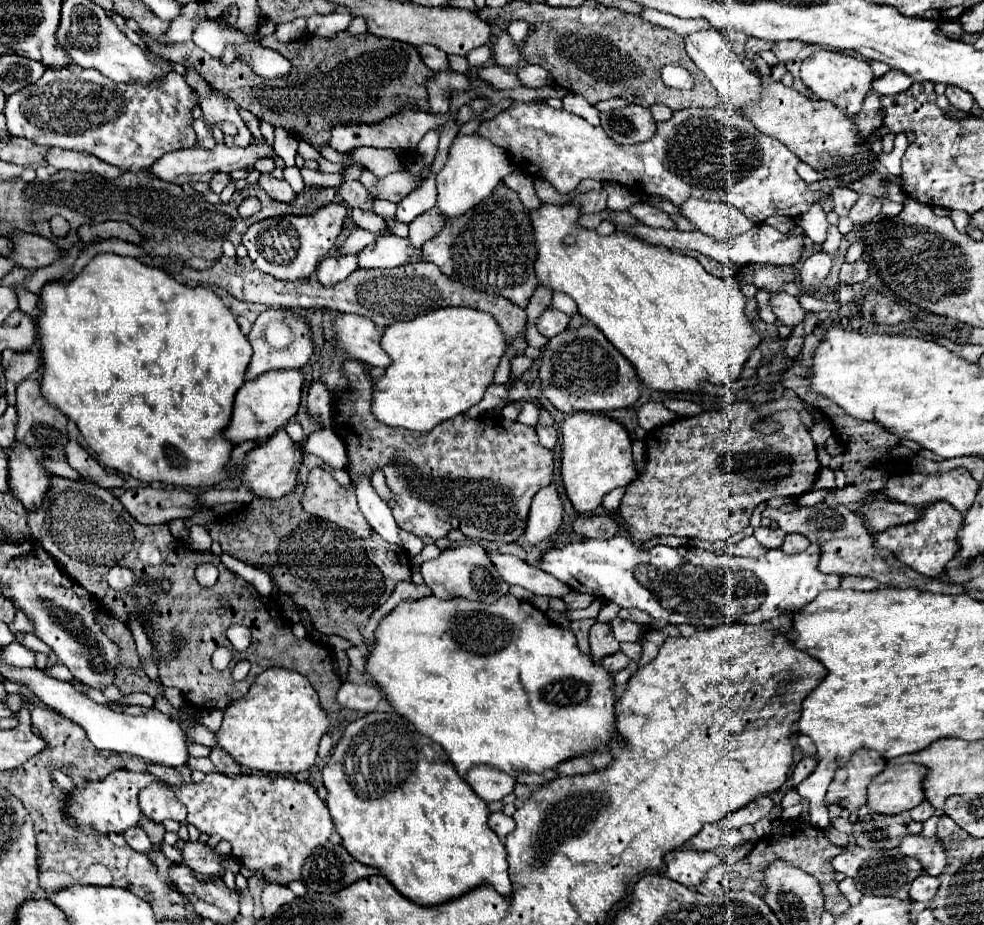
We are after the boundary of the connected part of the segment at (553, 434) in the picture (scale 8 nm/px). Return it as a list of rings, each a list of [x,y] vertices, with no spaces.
[[[539,422],[535,424],[535,432],[539,436],[539,442],[543,442],[545,448],[553,450],[555,444],[557,444],[557,430],[553,426],[541,426]]]

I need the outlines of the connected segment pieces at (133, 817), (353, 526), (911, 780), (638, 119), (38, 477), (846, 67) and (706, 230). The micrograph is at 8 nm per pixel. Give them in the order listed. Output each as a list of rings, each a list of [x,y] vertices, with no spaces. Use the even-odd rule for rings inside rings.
[[[129,770],[111,772],[105,780],[89,782],[87,786],[77,786],[77,790],[71,792],[71,806],[67,808],[67,814],[77,824],[91,824],[101,834],[109,832],[123,834],[123,830],[139,824],[139,804],[137,804],[139,790],[147,788],[147,784],[153,784],[157,780],[159,778],[149,772],[129,772]]]
[[[314,468],[310,472],[301,504],[307,514],[329,520],[359,538],[367,538],[373,532],[357,508],[353,486],[339,486],[322,468]]]
[[[913,762],[887,764],[887,768],[869,784],[867,804],[871,812],[899,814],[919,806],[925,800],[925,776],[927,768],[919,768],[919,764]]]
[[[637,104],[601,112],[601,128],[619,144],[639,144],[655,134],[655,120],[649,110]]]
[[[15,442],[9,456],[9,488],[29,512],[35,512],[49,488],[47,470],[39,464],[37,450]]]
[[[819,50],[803,60],[801,80],[805,82],[805,86],[809,86],[809,90],[817,98],[829,100],[841,112],[845,112],[847,116],[853,116],[861,110],[861,102],[863,102],[865,94],[871,90],[873,74],[865,60],[859,60],[855,56],[845,56],[845,54],[833,52],[833,50]]]
[[[689,198],[681,206],[683,216],[687,216],[699,232],[715,240],[731,240],[751,230],[751,222],[733,206],[723,202],[705,202]]]

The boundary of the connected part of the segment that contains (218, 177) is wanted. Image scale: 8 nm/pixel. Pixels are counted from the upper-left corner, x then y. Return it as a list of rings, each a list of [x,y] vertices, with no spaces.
[[[215,172],[215,176],[211,178],[211,190],[215,192],[215,194],[219,194],[227,184],[229,184],[229,180],[231,180],[231,174],[223,174],[223,172]]]

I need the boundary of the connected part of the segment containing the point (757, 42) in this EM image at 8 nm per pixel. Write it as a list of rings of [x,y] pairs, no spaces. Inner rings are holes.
[[[750,38],[745,43],[744,50],[746,53],[751,53],[747,54],[747,56],[755,56],[755,54],[760,51],[770,50],[773,47],[773,45],[774,42],[771,41],[765,41],[757,38]]]

